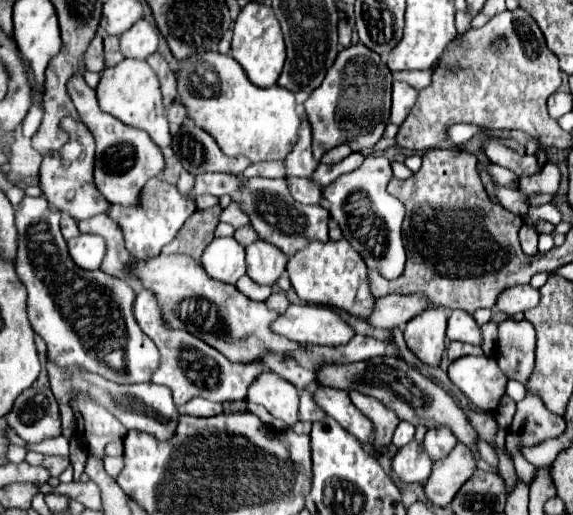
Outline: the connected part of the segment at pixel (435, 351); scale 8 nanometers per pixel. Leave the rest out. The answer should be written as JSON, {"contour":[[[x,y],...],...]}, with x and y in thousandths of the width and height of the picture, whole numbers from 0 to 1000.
{"contour":[[[752,598],[707,629],[707,664],[714,680],[745,711],[766,711],[778,676],[780,606]]]}

